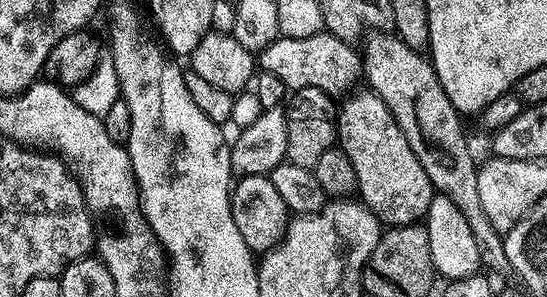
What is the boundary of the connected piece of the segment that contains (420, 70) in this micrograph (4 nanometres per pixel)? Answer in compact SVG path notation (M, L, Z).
M387 33L371 38L363 49L364 76L369 81L370 90L379 95L393 113L409 147L428 174L432 188L450 197L467 220L476 242L480 266L512 278L515 272L506 256L504 236L493 228L481 206L477 190L479 167L463 135L462 116L449 101L430 60L422 52L405 45L398 36L383 34Z

